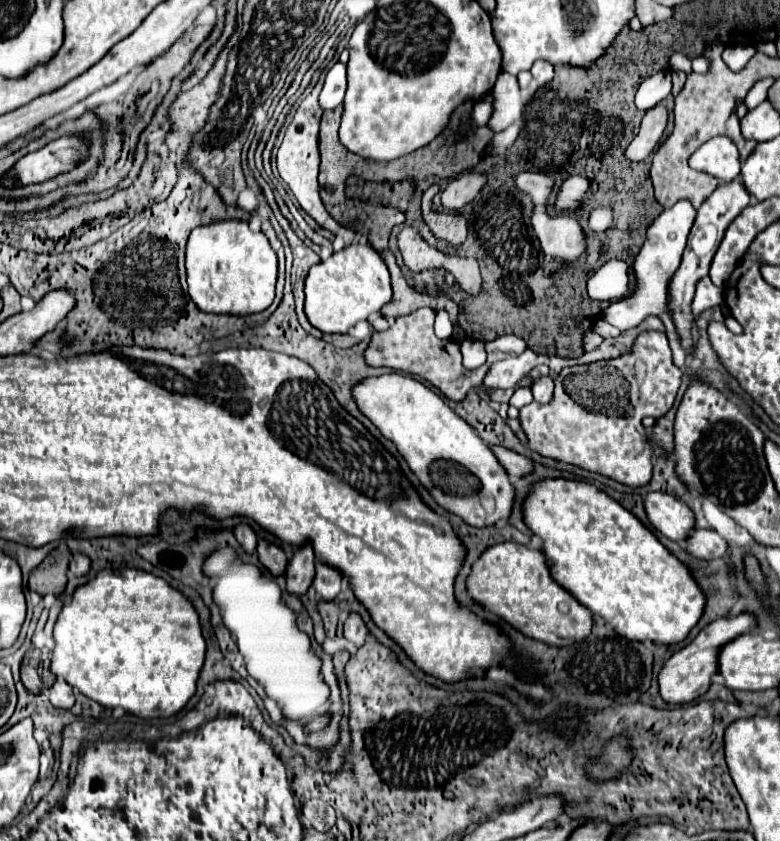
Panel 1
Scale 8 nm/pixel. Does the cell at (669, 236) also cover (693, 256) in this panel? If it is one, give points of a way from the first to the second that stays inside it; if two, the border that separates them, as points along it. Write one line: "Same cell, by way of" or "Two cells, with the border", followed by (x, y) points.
Two cells, with the border (668, 292), (669, 282), (680, 266), (681, 258), (697, 215), (697, 208)

